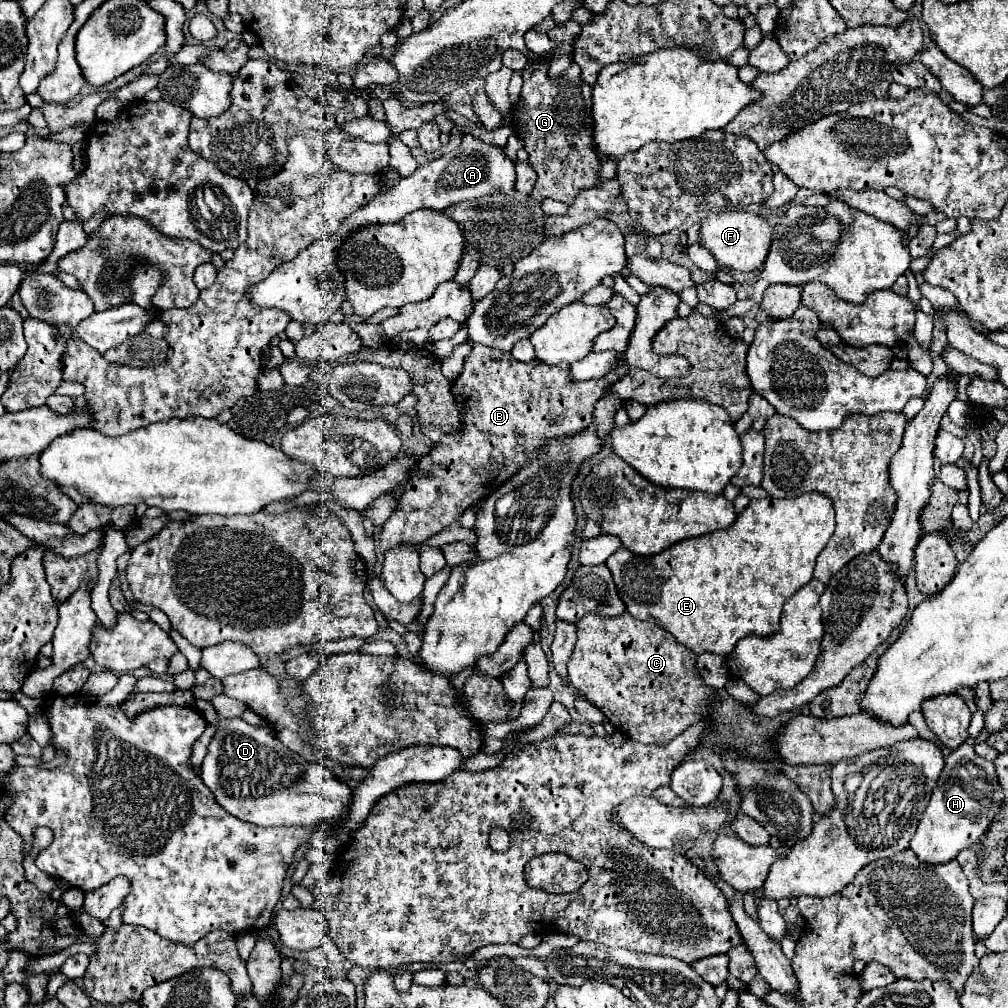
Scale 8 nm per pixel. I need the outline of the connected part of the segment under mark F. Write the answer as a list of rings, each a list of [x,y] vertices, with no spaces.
[[[720,212],[710,214],[702,220],[700,226],[700,246],[706,248],[718,262],[720,268],[740,270],[740,272],[754,272],[762,266],[766,252],[772,242],[772,230],[764,218],[754,212]]]

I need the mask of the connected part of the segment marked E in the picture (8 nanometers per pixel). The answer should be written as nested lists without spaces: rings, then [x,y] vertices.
[[[810,492],[798,498],[766,496],[762,500],[750,500],[750,504],[738,514],[736,522],[724,530],[700,538],[688,538],[654,556],[636,556],[634,552],[620,548],[606,560],[606,566],[610,568],[620,598],[632,616],[660,624],[696,654],[714,652],[726,656],[738,640],[750,634],[772,636],[780,628],[784,602],[814,578],[816,558],[828,544],[832,532],[834,506],[826,494]]]

